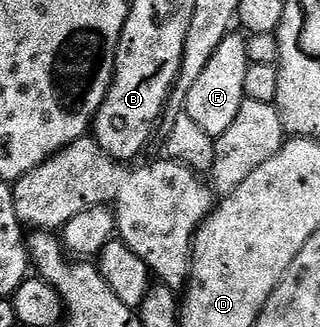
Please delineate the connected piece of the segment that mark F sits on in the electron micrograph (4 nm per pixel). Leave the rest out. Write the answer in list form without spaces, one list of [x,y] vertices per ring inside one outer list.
[[[229,32],[218,47],[214,57],[206,65],[202,76],[194,81],[194,86],[187,94],[187,105],[184,112],[208,136],[215,139],[230,127],[238,115],[238,110],[245,101],[246,69],[248,68],[248,44],[243,34]]]

